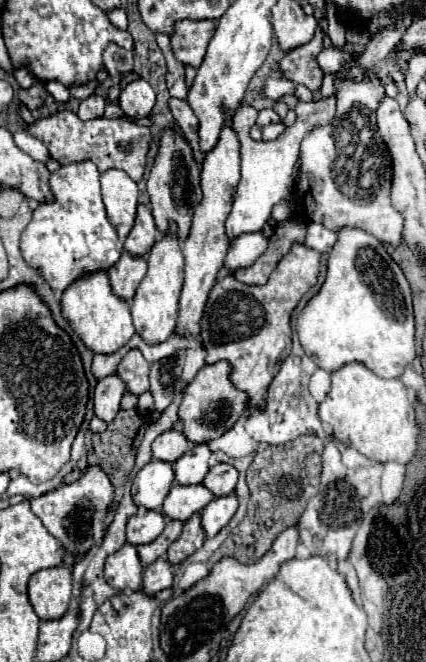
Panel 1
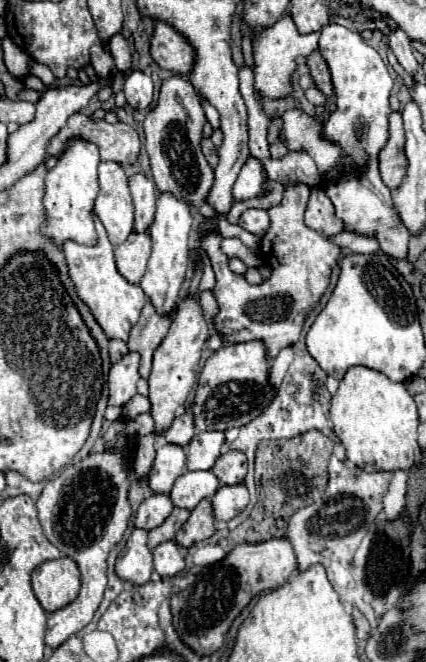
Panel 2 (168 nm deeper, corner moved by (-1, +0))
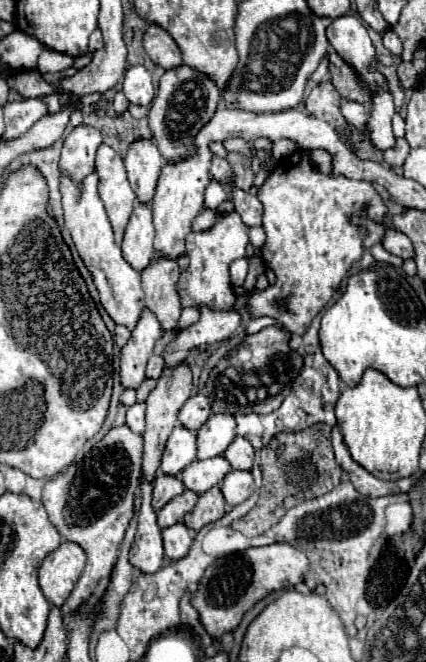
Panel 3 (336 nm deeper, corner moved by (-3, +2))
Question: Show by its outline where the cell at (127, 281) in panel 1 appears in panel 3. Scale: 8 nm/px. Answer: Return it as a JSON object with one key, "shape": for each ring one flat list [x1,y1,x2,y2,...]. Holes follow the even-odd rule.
{"shape":[[137,202,135,210,129,218,125,238,123,238,123,258,135,266,135,270,143,270,147,262,153,258,153,238,155,228,151,222,151,208,149,204]]}

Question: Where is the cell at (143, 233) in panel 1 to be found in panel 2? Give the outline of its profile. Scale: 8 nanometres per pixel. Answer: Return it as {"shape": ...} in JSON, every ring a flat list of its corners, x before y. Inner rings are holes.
{"shape":[[135,174,133,178,129,178,129,188,135,206,135,232,141,234,153,224,157,208,157,190,153,180,143,174]]}

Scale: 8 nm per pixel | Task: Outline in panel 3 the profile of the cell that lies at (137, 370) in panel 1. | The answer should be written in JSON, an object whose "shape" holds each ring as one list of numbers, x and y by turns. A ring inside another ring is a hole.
{"shape":[[157,256,145,270,141,270,141,286,145,292,145,306,151,306,151,312,159,318,161,326,165,330,171,330,179,316,181,316,181,306,179,306,179,294,175,294,175,282,179,280,179,266,177,260]]}

